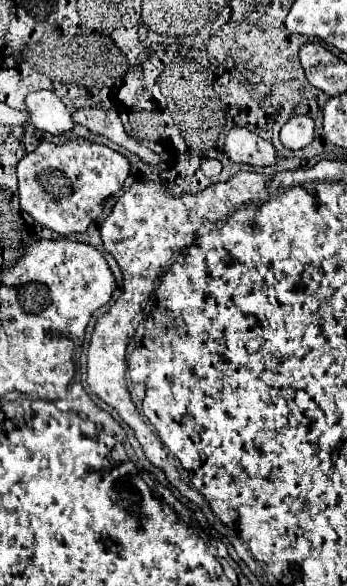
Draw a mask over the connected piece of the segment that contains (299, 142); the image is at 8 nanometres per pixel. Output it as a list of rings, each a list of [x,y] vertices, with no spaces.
[[[295,116],[281,128],[281,144],[289,150],[301,150],[313,142],[315,122],[311,116]]]

